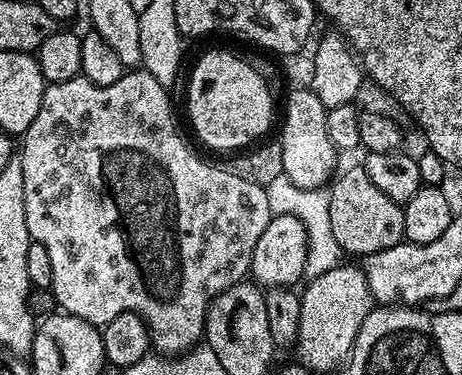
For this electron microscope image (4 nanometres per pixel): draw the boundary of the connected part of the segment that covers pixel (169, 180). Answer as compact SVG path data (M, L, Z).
M142 68L130 69L122 78L115 80L115 84L106 86L91 84L91 80L80 76L62 82L50 82L43 92L43 104L39 104L35 120L31 120L31 128L27 128L19 142L27 232L32 241L47 248L47 257L51 260L54 303L64 313L79 320L87 320L98 328L105 327L123 312L135 312L149 326L152 349L162 356L183 354L202 341L205 317L213 298L234 286L236 282L242 281L250 273L249 265L253 259L255 244L259 244L259 236L263 236L263 228L267 228L272 215L267 202L266 187L251 184L251 180L235 176L235 172L231 172L224 165L212 166L211 163L204 162L199 155L193 154L192 148L181 139L181 134L173 123L173 106L169 103L169 93L166 86Z

